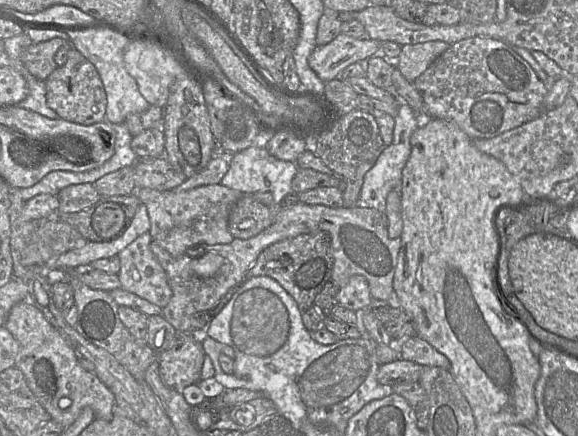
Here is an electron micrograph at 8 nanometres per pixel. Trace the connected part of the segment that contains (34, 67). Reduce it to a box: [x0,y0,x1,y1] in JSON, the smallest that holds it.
[22,38,65,81]

